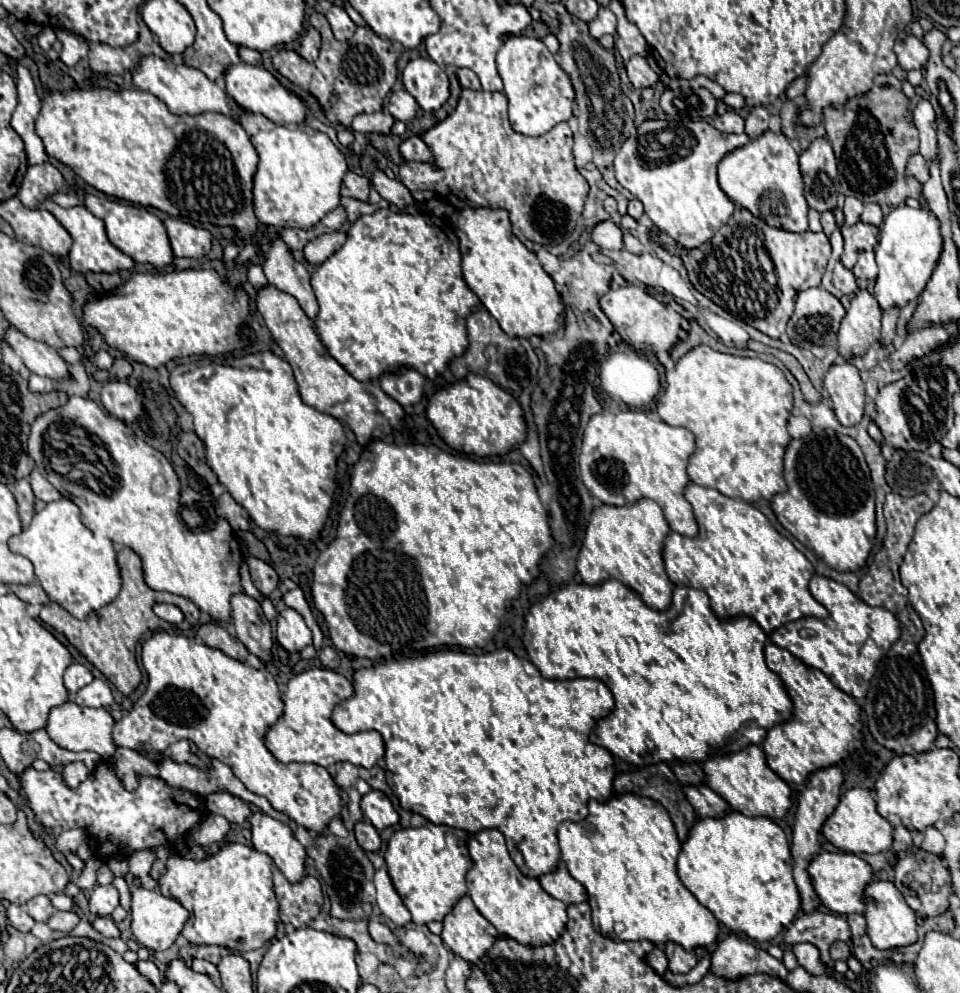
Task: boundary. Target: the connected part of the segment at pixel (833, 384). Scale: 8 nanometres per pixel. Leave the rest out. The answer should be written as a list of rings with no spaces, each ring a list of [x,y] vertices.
[[[836,363],[824,377],[824,387],[832,399],[832,409],[844,427],[854,427],[864,415],[864,383],[858,369],[848,363]]]

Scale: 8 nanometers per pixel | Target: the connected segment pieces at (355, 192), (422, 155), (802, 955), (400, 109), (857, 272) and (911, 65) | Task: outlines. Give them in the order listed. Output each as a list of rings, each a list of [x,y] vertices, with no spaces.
[[[348,171],[344,175],[344,181],[342,181],[342,195],[344,197],[354,197],[354,199],[362,199],[366,201],[368,199],[368,189],[370,189],[370,181],[362,175],[356,175],[352,171]]]
[[[408,137],[400,145],[400,155],[404,161],[422,161],[434,165],[434,155],[420,137]]]
[[[796,943],[792,947],[794,955],[798,957],[798,963],[810,971],[812,975],[830,975],[830,969],[826,969],[820,961],[820,955],[818,955],[818,949],[812,945],[812,943]]]
[[[406,89],[392,91],[392,95],[388,99],[388,111],[392,113],[392,117],[396,121],[404,121],[404,123],[410,121],[416,115],[416,109],[418,109],[418,103]]]
[[[872,251],[860,253],[860,257],[858,257],[852,273],[854,273],[856,279],[874,281],[876,279],[876,273],[878,273],[878,267],[876,267],[876,261],[874,261],[874,253]]]
[[[908,35],[904,41],[896,41],[894,51],[898,55],[898,65],[904,71],[924,69],[926,61],[928,61],[928,49],[926,49],[926,45],[920,39],[916,39],[914,35]]]

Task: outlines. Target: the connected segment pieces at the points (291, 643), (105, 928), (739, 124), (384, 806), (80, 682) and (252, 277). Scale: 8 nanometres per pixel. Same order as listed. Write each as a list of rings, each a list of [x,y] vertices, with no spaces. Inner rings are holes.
[[[284,609],[276,617],[276,639],[288,653],[298,653],[312,643],[312,633],[294,609]]]
[[[96,917],[96,919],[92,921],[92,927],[94,927],[96,931],[100,931],[102,935],[106,935],[106,937],[118,937],[118,935],[120,935],[118,927],[114,925],[114,921],[112,921],[110,917]]]
[[[728,109],[724,115],[714,117],[712,125],[722,133],[736,133],[736,135],[744,133],[744,119],[732,109]]]
[[[366,793],[360,801],[364,817],[378,829],[386,829],[398,823],[398,813],[394,811],[390,799],[384,793]]]
[[[72,663],[68,669],[66,669],[66,675],[64,675],[64,685],[68,689],[68,693],[78,693],[78,689],[86,687],[90,681],[92,681],[92,673],[88,667],[80,665],[80,663]]]
[[[250,263],[248,265],[248,273],[246,273],[246,277],[248,277],[248,281],[258,289],[258,287],[264,287],[268,281],[266,281],[266,277],[264,277],[264,273],[262,273],[262,267],[258,265],[258,263]]]

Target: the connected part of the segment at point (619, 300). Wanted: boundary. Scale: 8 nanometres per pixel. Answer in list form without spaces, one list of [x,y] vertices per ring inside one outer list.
[[[626,285],[618,289],[610,289],[606,295],[600,297],[600,309],[610,319],[614,329],[622,335],[622,339],[642,351],[670,351],[672,345],[678,341],[680,333],[680,321],[682,317],[668,305],[660,303],[656,297],[652,297],[646,289],[636,285]]]

